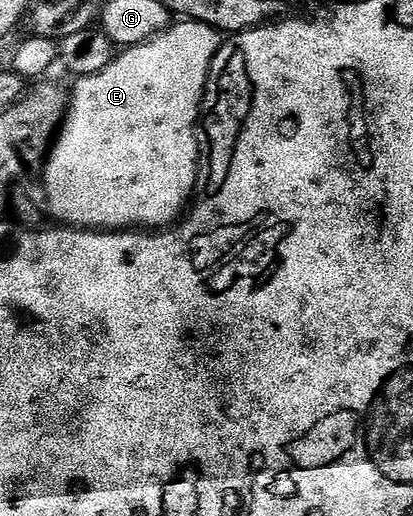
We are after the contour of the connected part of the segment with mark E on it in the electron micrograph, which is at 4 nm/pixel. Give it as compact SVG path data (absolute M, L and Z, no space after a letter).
M178 20L171 25L169 30L164 31L163 34L157 34L150 42L123 49L114 61L108 64L108 68L104 68L104 72L91 78L79 78L73 83L75 85L74 94L72 90L68 98L68 117L62 129L59 130L53 146L50 147L50 156L44 167L46 202L50 205L51 216L58 221L55 223L65 224L70 228L101 230L103 232L138 232L143 228L154 232L179 221L180 215L187 209L200 182L198 138L194 135L194 129L197 126L199 129L200 126L200 111L204 106L206 77L210 75L210 62L218 55L218 49L222 46L223 41L223 35L219 31L213 30L208 24Z

